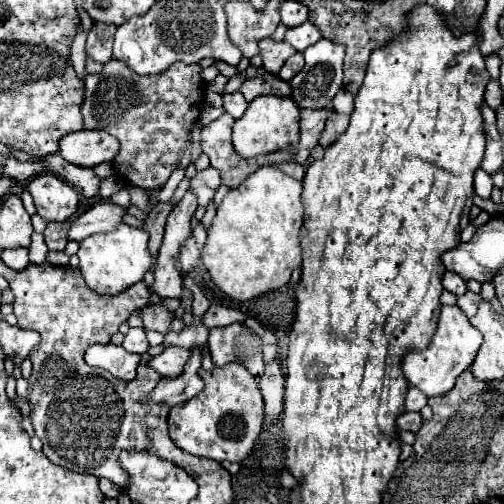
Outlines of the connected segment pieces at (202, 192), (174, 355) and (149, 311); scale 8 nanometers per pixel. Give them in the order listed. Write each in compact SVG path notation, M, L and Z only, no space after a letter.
M207 168L203 172L197 172L191 178L191 192L197 194L197 200L201 206L207 206L209 200L213 198L213 194L217 192L221 180L219 180L219 172L215 172L215 168Z
M167 348L163 354L155 356L149 366L155 368L161 376L169 376L169 378L177 378L183 374L183 366L189 358L189 350L185 348Z
M155 304L141 310L141 320L145 330L157 330L161 334L167 334L173 322L173 312L163 304Z

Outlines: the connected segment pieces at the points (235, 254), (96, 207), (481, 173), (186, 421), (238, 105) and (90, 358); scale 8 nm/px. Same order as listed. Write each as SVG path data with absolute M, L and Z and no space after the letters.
M263 166L253 172L239 188L229 190L223 202L217 208L217 216L207 230L207 242L201 252L201 260L211 274L211 280L221 288L229 298L237 302L253 300L265 292L285 286L291 278L295 266L301 266L301 248L299 248L299 230L301 230L301 182L287 176L275 166Z
M97 202L85 214L75 218L69 230L69 240L83 240L91 234L111 232L123 222L125 214L127 214L127 208L121 208L113 202Z
M477 170L475 172L475 194L481 196L481 198L489 198L491 196L491 190L493 190L493 182L491 182L491 176L485 172L485 170Z
M227 364L223 368L213 368L213 370L199 370L199 376L205 382L205 388L201 394L197 394L195 398L191 398L189 402L171 408L169 412L169 434L171 440L185 452L193 454L193 456L201 456L201 458L211 458L215 462L243 462L253 446L255 440L261 432L261 424L263 424L263 400L257 388L257 380L251 376L251 372L247 372L245 366L241 364Z
M231 92L231 94L225 94L223 96L223 108L237 120L245 114L247 110L247 100L241 96L241 92Z
M105 344L105 346L91 346L85 354L85 362L93 368L103 368L111 372L115 378L121 380L133 380L137 364L141 362L141 356L125 352L121 346Z

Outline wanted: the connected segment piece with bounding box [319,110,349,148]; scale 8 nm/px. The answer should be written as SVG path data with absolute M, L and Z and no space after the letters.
M333 110L333 112L329 114L329 118L327 118L327 126L325 126L323 134L321 134L319 144L321 144L323 148L327 148L329 144L335 144L335 140L339 138L339 134L345 132L347 124L349 124L349 116L347 116L347 114L339 114L339 112Z

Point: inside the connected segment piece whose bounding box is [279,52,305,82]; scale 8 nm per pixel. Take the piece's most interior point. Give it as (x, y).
(295, 63)

